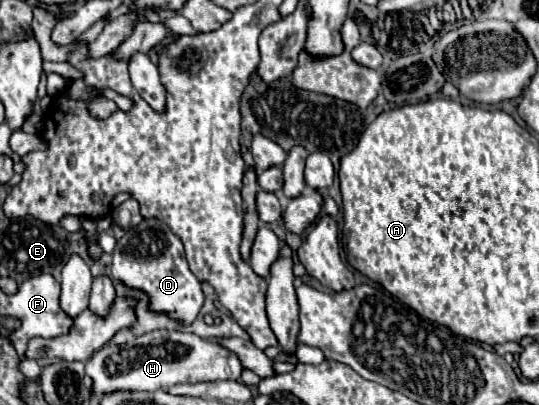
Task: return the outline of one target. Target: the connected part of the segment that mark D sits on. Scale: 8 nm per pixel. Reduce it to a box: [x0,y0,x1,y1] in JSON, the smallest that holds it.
[111,218,205,326]

